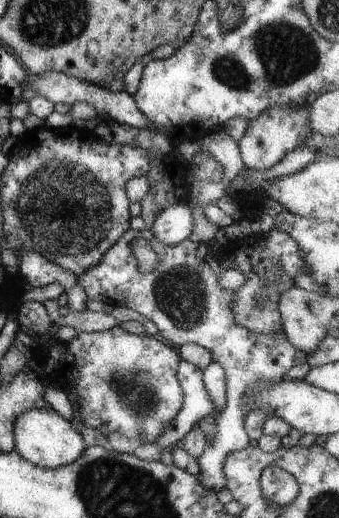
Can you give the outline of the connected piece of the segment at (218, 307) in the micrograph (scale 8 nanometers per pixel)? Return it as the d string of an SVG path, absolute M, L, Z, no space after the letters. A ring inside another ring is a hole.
M130 228L94 267L78 276L79 285L88 300L127 307L141 313L157 325L157 336L162 341L176 348L182 344L197 343L210 351L213 361L224 368L227 404L222 413L216 414L215 436L197 461L202 472L199 482L216 493L225 487L223 463L226 456L249 446L250 438L244 428L249 395L260 386L280 381L294 365L307 362L307 355L294 347L283 329L281 332L255 333L235 322L233 303L236 293L219 284L220 274L224 272L206 244L186 238L169 246L153 239L153 233L148 228L143 231ZM140 238L159 255L157 268L146 273L139 270L131 248L133 242Z

